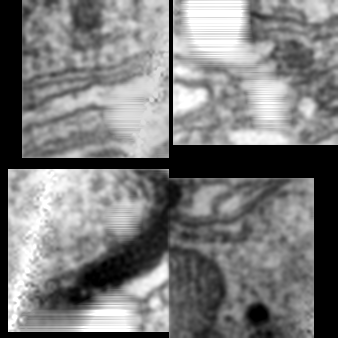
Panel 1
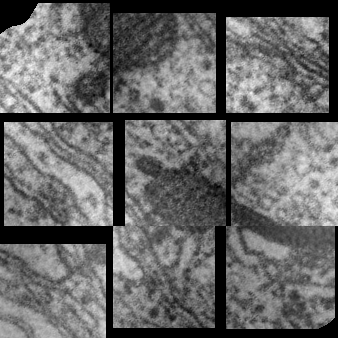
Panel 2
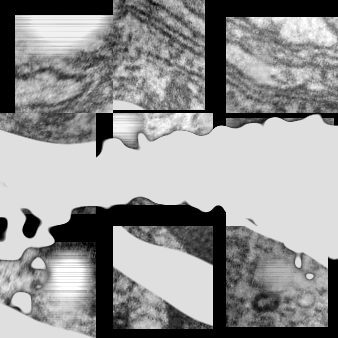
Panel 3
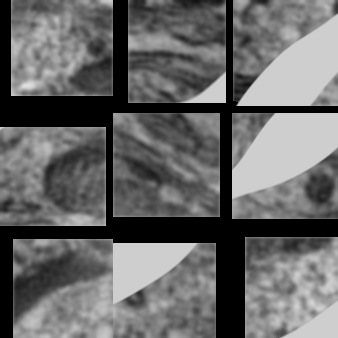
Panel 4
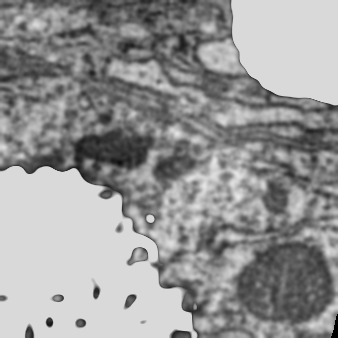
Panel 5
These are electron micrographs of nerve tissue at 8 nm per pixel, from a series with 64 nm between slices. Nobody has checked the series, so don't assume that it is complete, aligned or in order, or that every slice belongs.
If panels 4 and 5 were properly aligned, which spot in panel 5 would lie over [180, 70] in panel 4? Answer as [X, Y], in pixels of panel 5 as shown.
[289, 135]

